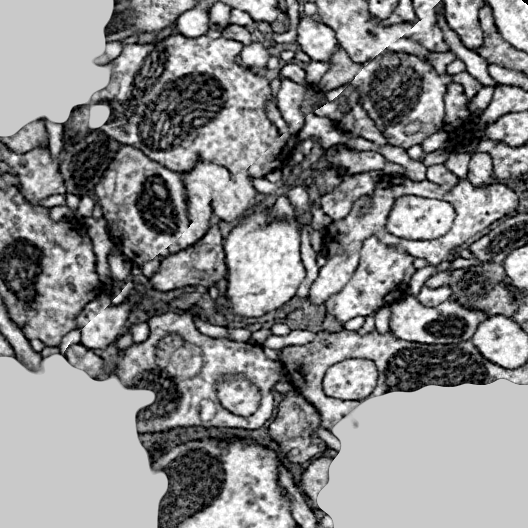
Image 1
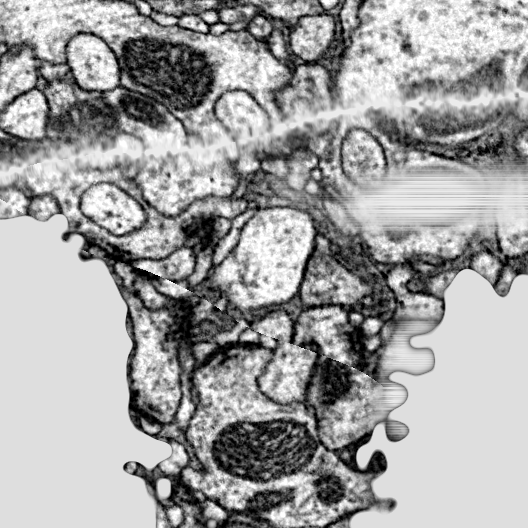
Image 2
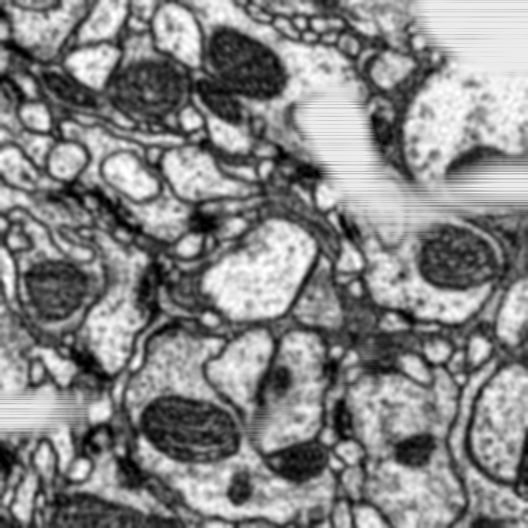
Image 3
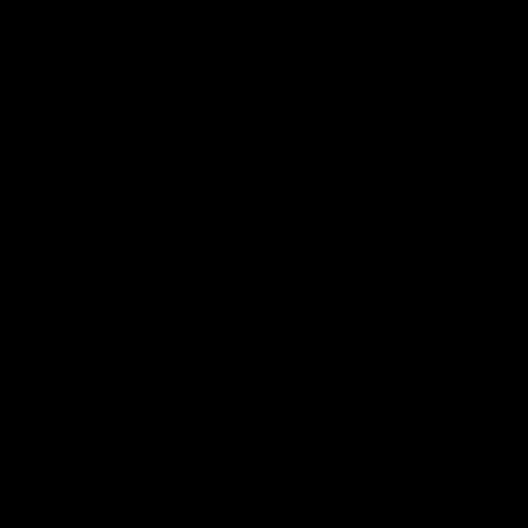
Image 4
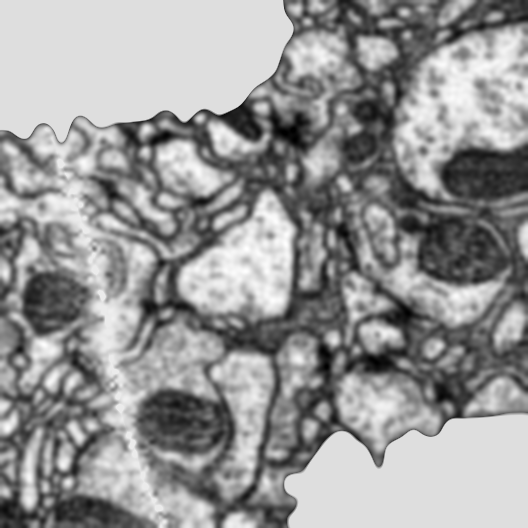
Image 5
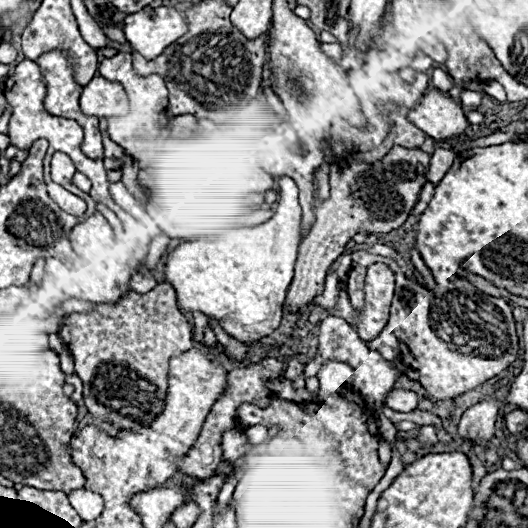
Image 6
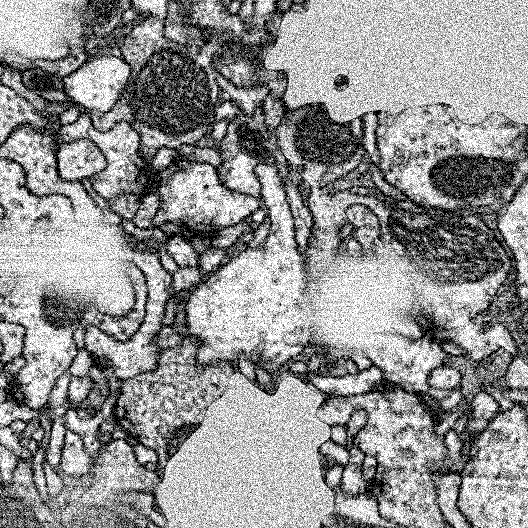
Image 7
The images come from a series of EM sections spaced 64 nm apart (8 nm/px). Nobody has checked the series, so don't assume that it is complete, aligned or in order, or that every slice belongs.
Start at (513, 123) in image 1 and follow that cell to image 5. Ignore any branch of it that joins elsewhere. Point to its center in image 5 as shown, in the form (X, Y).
(27, 178)

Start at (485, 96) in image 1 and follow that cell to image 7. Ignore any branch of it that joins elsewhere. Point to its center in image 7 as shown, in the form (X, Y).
(52, 307)

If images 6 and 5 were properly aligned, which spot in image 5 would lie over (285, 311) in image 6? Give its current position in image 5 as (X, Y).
(299, 287)

